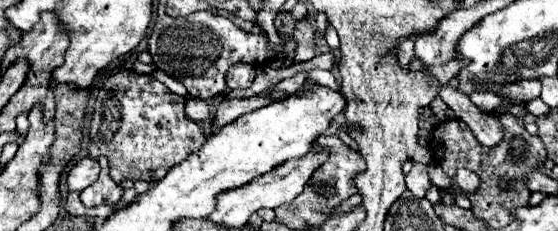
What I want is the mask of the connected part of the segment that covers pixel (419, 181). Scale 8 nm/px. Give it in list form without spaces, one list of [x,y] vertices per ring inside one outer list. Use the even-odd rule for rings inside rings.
[[[414,163],[412,165],[410,173],[406,175],[406,185],[416,197],[424,197],[426,195],[428,187],[430,187],[430,177],[428,177],[428,171],[426,171],[424,163]]]

